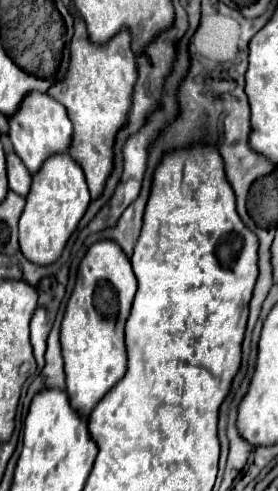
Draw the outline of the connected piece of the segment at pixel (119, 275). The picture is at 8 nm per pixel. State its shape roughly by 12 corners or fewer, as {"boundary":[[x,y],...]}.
{"boundary":[[112,239],[80,261],[60,325],[70,405],[84,417],[124,377],[136,295]]}

